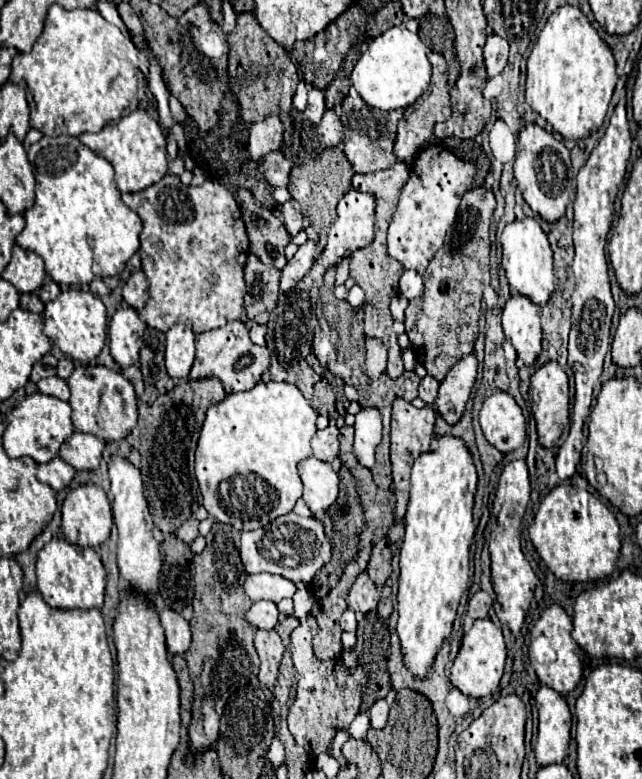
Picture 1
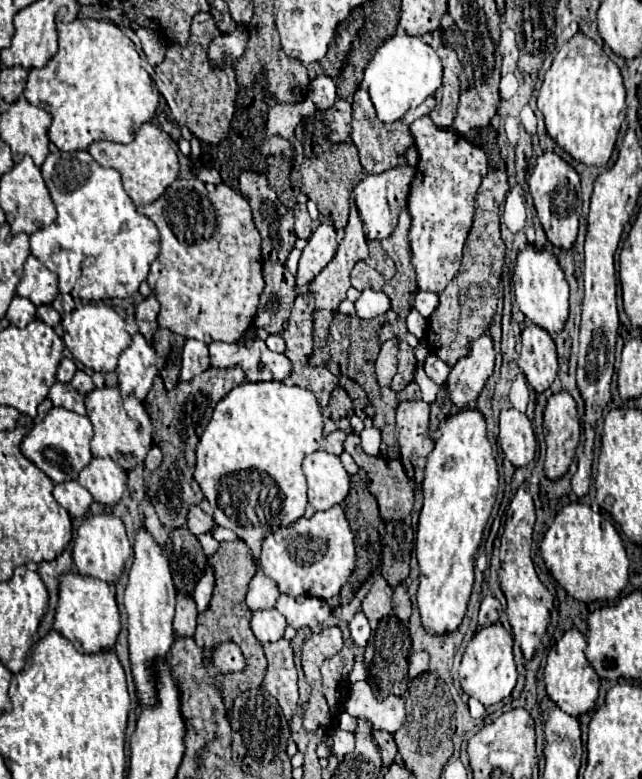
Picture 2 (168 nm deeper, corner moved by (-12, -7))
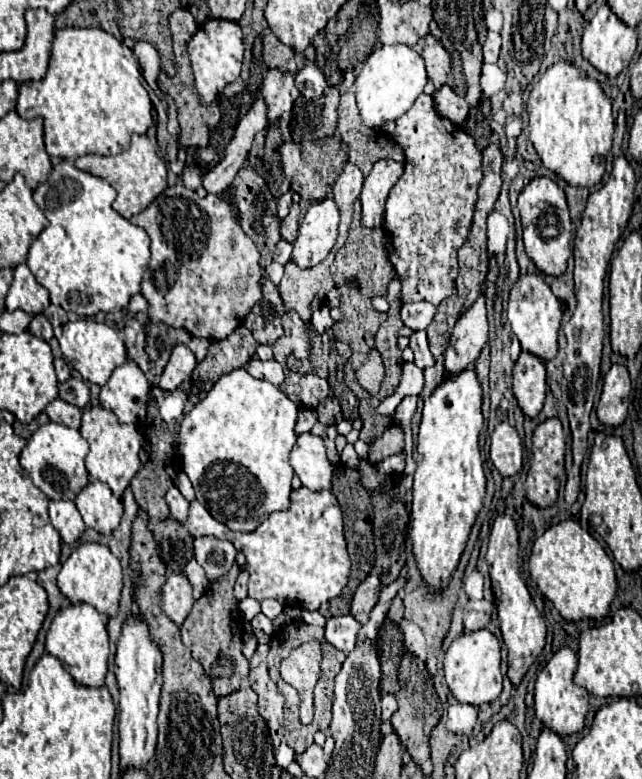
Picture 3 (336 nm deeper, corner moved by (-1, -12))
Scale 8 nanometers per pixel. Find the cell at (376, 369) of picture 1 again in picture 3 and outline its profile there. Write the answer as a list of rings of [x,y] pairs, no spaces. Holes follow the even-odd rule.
[[[373,348],[373,350],[369,352],[367,362],[355,372],[355,378],[357,378],[357,382],[361,384],[361,388],[365,388],[369,394],[375,396],[375,394],[379,392],[379,386],[381,386],[381,382],[383,382],[383,376],[385,376],[385,372],[383,372],[381,356],[379,356],[379,352]]]

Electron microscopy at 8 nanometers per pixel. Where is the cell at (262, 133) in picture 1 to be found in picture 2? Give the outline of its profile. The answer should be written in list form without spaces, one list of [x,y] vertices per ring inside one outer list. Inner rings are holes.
[[[298,103],[290,105],[274,105],[268,111],[268,121],[266,121],[266,137],[280,135],[282,139],[292,141],[294,139],[294,129],[300,123],[300,113],[298,113]]]

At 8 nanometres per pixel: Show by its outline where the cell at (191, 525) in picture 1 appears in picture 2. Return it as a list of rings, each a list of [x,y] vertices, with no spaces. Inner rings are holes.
[[[196,507],[196,509],[192,509],[192,513],[188,513],[188,523],[186,525],[188,525],[192,535],[200,537],[204,533],[210,533],[210,529],[214,525],[214,519],[210,515],[206,515],[200,507]]]

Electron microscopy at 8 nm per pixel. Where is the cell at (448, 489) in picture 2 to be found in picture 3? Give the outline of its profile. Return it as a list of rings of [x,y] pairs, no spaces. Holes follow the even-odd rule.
[[[473,368],[443,378],[423,402],[413,484],[411,542],[419,572],[433,592],[441,592],[451,580],[471,526],[483,506],[485,472],[477,444],[483,428],[481,402],[481,384]]]

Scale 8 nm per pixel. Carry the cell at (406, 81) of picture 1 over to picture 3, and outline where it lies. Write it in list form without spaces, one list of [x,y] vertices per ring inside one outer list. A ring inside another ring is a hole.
[[[405,44],[377,46],[361,64],[357,74],[357,108],[361,114],[361,122],[367,128],[381,128],[385,122],[401,118],[415,102],[415,98],[423,92],[427,84],[427,72],[423,58]]]

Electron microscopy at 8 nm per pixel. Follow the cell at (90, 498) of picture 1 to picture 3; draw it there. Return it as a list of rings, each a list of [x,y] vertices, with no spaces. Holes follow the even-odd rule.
[[[81,544],[73,550],[73,554],[67,558],[63,564],[59,576],[57,576],[57,586],[61,594],[71,602],[71,604],[81,604],[87,602],[91,604],[99,614],[113,618],[119,608],[121,600],[121,564],[117,556],[107,546],[99,544]]]

